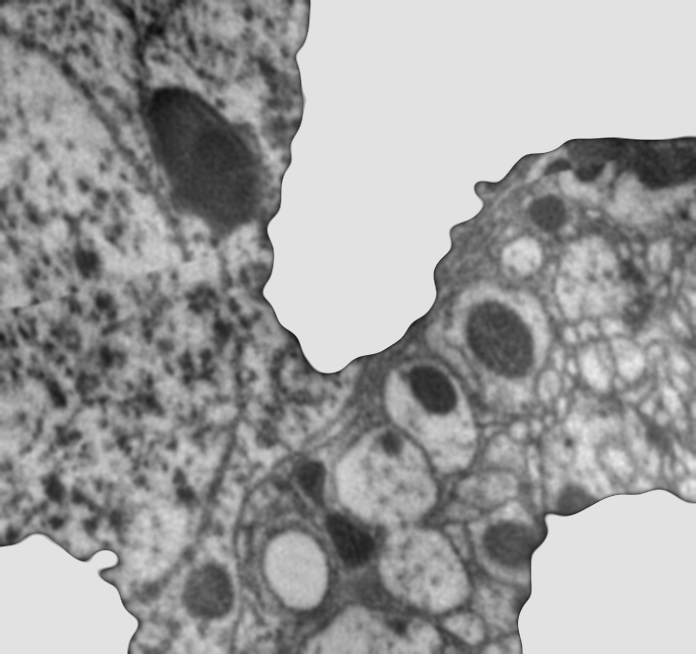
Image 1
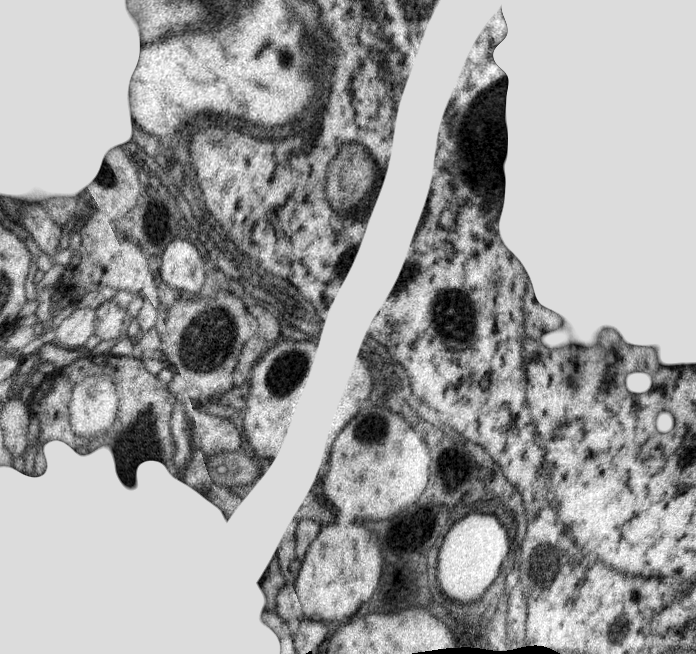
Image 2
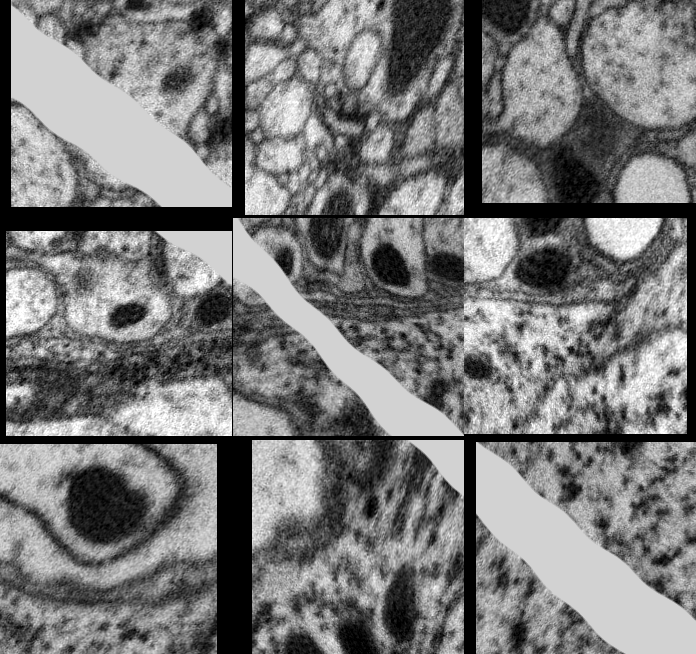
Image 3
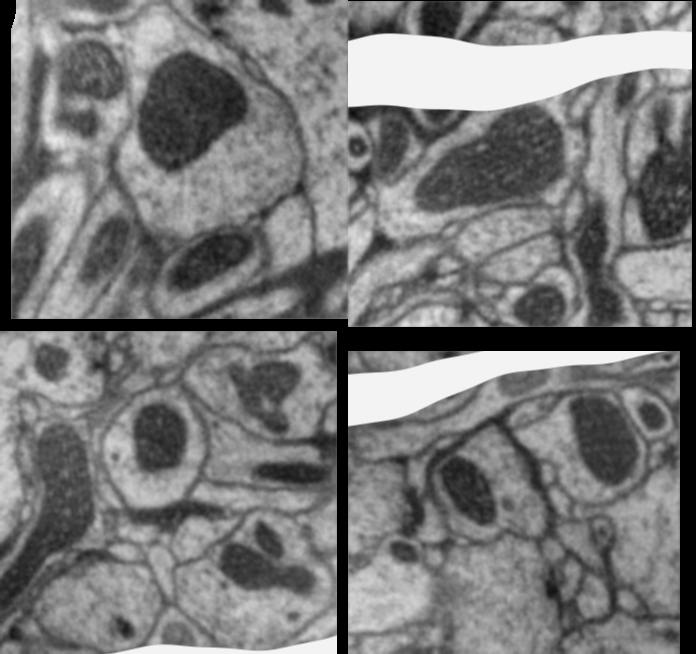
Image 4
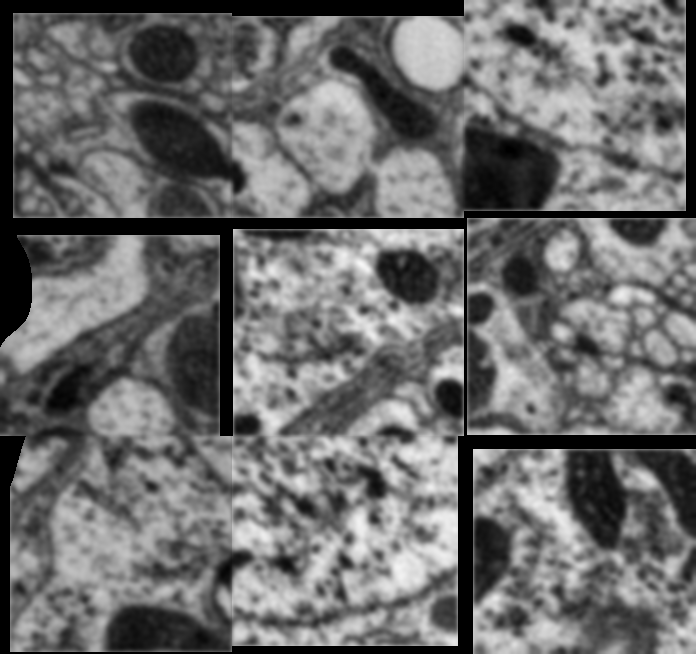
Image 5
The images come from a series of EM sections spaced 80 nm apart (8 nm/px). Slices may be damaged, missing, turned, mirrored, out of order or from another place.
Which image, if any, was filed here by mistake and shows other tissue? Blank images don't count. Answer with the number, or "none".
4

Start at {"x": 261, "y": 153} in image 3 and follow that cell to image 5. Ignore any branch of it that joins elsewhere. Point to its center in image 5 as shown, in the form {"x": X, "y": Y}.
{"x": 681, "y": 326}

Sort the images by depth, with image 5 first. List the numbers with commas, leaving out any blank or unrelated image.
5, 1, 2, 3

